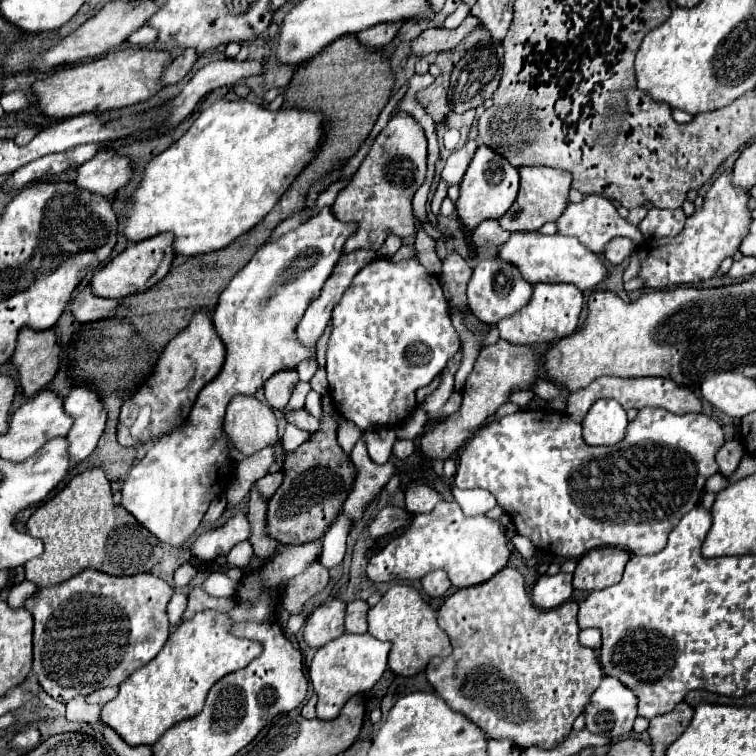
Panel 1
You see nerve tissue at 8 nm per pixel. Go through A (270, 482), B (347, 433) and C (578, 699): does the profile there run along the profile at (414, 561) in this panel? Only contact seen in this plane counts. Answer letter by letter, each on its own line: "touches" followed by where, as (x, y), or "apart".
A: apart
B: apart
C: touches (485, 581)

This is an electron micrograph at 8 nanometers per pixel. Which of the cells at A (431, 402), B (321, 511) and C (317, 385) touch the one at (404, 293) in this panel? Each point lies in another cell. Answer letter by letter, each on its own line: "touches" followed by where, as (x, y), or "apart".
A: touches (447, 363)
B: touches (332, 401)
C: touches (327, 380)

